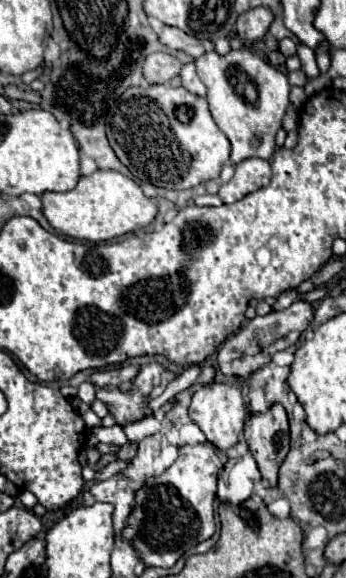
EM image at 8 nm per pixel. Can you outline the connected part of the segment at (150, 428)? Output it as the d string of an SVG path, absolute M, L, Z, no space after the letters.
M143 418L141 422L133 422L133 426L125 426L123 430L125 430L129 442L139 442L141 438L155 434L159 428L161 428L161 424L157 418Z

